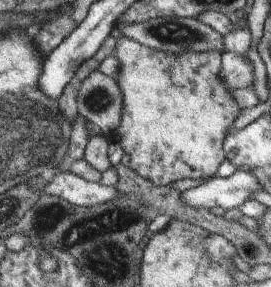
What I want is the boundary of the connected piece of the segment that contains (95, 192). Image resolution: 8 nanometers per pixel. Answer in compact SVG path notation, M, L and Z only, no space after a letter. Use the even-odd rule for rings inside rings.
M68 169L50 178L43 193L83 207L103 205L121 197L116 185L107 186L103 183L90 182Z

